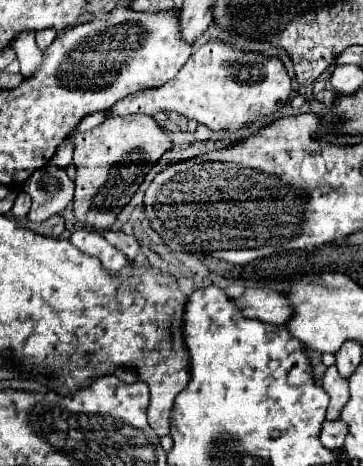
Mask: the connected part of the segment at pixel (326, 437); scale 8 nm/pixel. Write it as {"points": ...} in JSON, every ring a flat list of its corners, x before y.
{"points":[[339,419,339,421,325,421,319,439,327,449,341,449,345,437,347,437,347,423]]}

